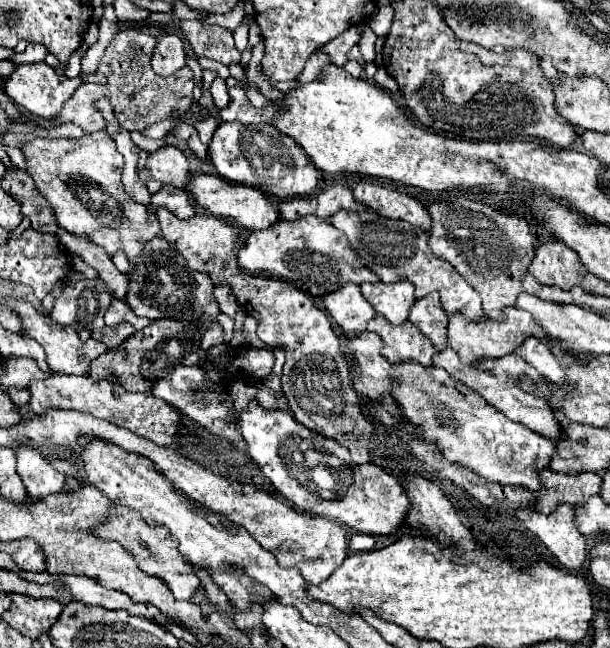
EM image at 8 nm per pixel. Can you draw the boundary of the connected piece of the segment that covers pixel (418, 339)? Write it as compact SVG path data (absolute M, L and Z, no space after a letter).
M381 315L369 321L369 331L381 335L385 347L385 357L391 363L421 363L425 367L433 365L433 355L437 353L433 345L413 327L413 323L405 321L403 325L391 327L391 323L385 323Z

